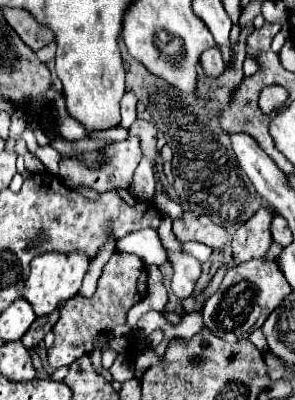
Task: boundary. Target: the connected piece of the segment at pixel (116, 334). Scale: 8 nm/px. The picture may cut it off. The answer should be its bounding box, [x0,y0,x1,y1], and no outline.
[49,253,147,367]

